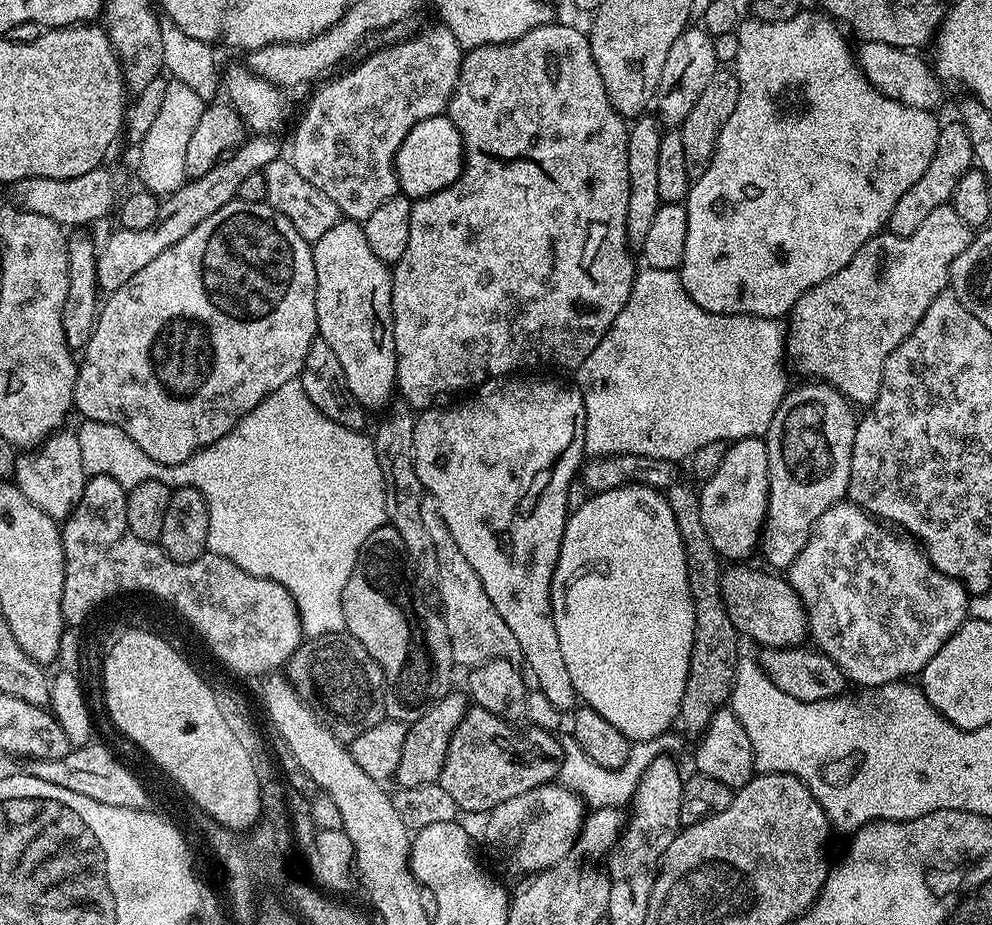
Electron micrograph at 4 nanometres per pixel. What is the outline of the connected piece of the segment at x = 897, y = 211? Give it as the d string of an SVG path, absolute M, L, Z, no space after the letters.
M959 122L945 123L940 129L934 158L930 158L930 166L926 166L926 174L922 174L922 178L918 178L918 182L914 182L914 186L910 186L910 190L906 190L902 198L898 198L898 206L894 206L887 222L887 231L897 238L914 234L914 230L918 230L918 226L922 226L922 222L926 222L926 218L930 218L930 214L934 214L938 206L951 201L959 180L973 168L970 134L966 134L964 125Z

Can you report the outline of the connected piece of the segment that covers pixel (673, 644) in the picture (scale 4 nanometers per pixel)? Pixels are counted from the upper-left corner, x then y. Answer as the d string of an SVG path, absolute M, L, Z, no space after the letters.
M627 484L621 488L589 495L587 498L589 500L568 517L560 547L560 557L552 579L552 617L554 630L558 630L558 643L562 645L562 659L566 661L566 670L570 670L570 682L574 682L577 697L587 707L602 714L602 718L606 718L606 722L610 722L610 726L614 726L626 739L633 742L639 740L656 742L673 727L671 724L677 723L694 646L694 606L686 574L686 554L682 546L682 534L678 534L678 522L674 522L674 510L670 510L668 497L663 491L646 488L643 484Z

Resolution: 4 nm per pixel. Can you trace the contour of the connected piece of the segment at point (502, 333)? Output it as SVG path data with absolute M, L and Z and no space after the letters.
M543 24L518 38L509 44L491 44L481 48L473 48L465 51L464 61L460 67L460 77L456 83L456 89L452 92L452 97L448 102L446 115L458 126L460 137L464 143L464 173L458 177L446 190L438 194L430 194L426 198L415 201L410 210L410 242L406 242L406 254L391 269L392 273L392 329L394 330L394 346L396 347L396 387L398 396L403 403L413 410L423 410L431 408L437 403L439 396L448 396L451 392L464 392L475 389L477 386L486 383L487 380L495 380L498 376L519 373L521 370L540 370L536 368L572 368L579 369L586 358L590 358L590 350L602 342L602 338L610 330L614 318L626 306L630 298L632 283L636 277L637 265L632 265L632 256L628 235L626 234L626 202L630 198L630 182L628 181L628 171L626 170L626 150L628 149L628 129L625 117L619 116L614 110L606 88L602 82L602 74L598 74L598 66L594 66L594 54L590 54L590 42L583 31L580 32L572 24Z

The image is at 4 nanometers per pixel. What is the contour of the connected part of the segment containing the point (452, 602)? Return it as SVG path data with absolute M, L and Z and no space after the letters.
M427 494L422 498L422 523L434 541L434 550L438 554L438 604L445 608L442 618L446 622L446 630L452 643L452 659L457 665L465 664L471 670L491 660L515 661L520 654L518 641L510 634L510 626L502 622L502 614L494 610L490 598L482 587L482 578L474 574L474 566L466 562L462 550L458 550L458 542L454 542L454 534L442 522L442 514L438 510L438 502Z

